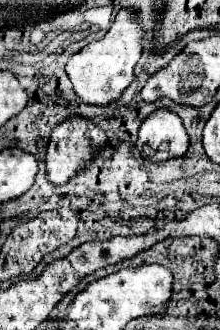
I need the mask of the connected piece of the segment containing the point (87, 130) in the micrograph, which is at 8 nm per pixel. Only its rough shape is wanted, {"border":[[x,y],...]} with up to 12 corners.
{"border":[[81,115],[57,123],[45,157],[49,181],[67,183],[107,141]]}

